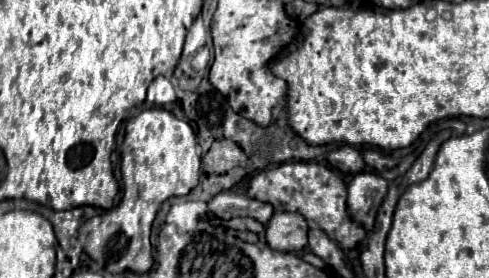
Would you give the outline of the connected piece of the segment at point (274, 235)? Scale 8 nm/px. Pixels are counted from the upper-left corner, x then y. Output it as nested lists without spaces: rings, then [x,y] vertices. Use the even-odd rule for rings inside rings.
[[[276,212],[266,226],[266,240],[274,250],[298,252],[308,242],[308,222],[294,212]]]

